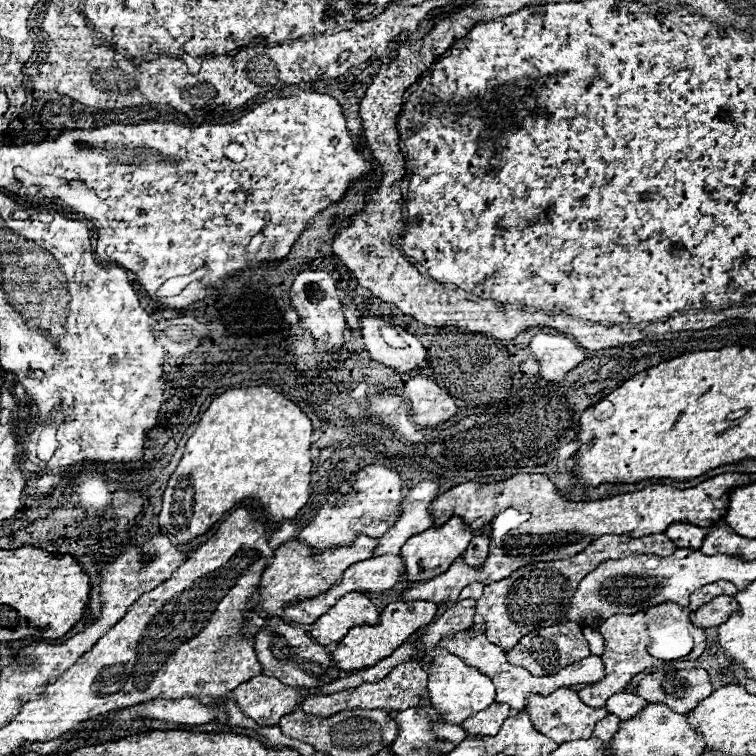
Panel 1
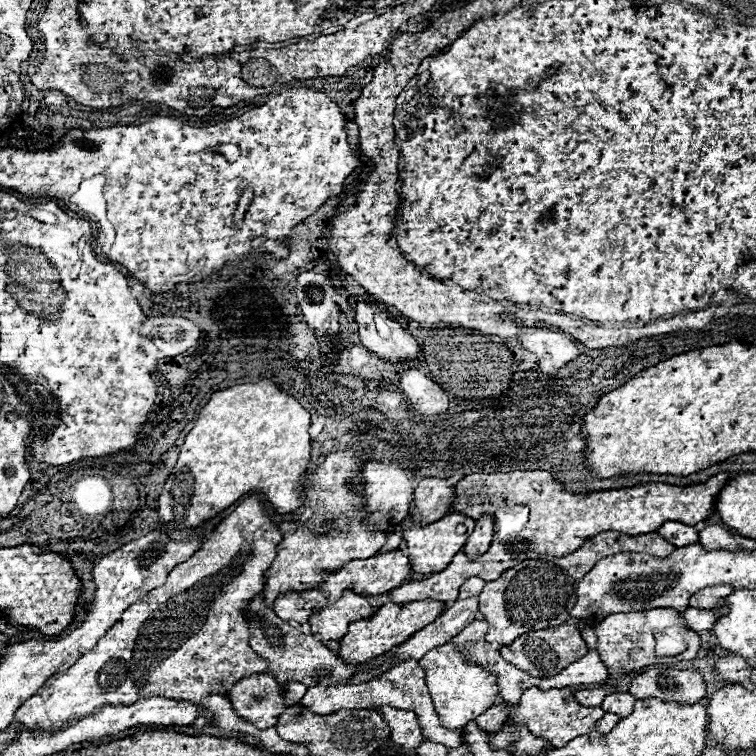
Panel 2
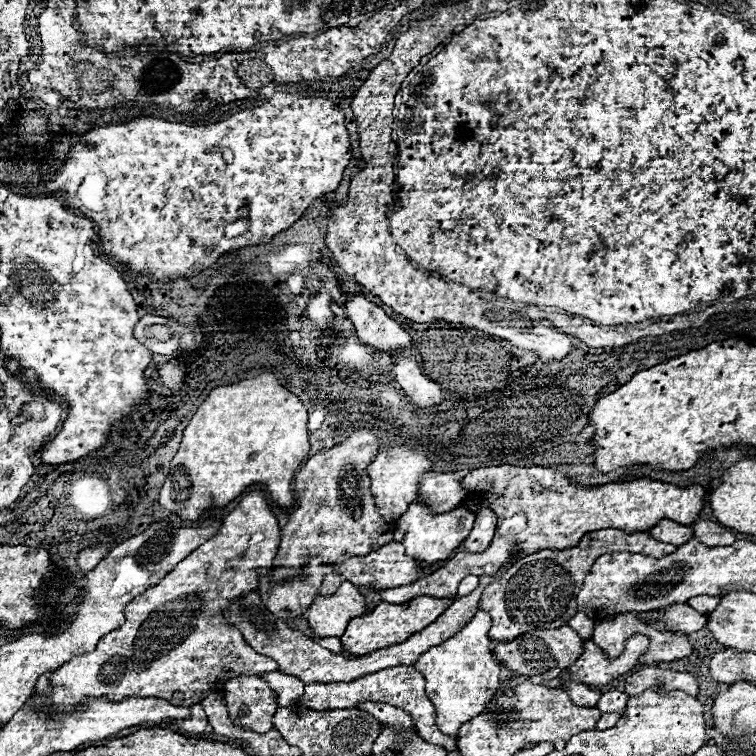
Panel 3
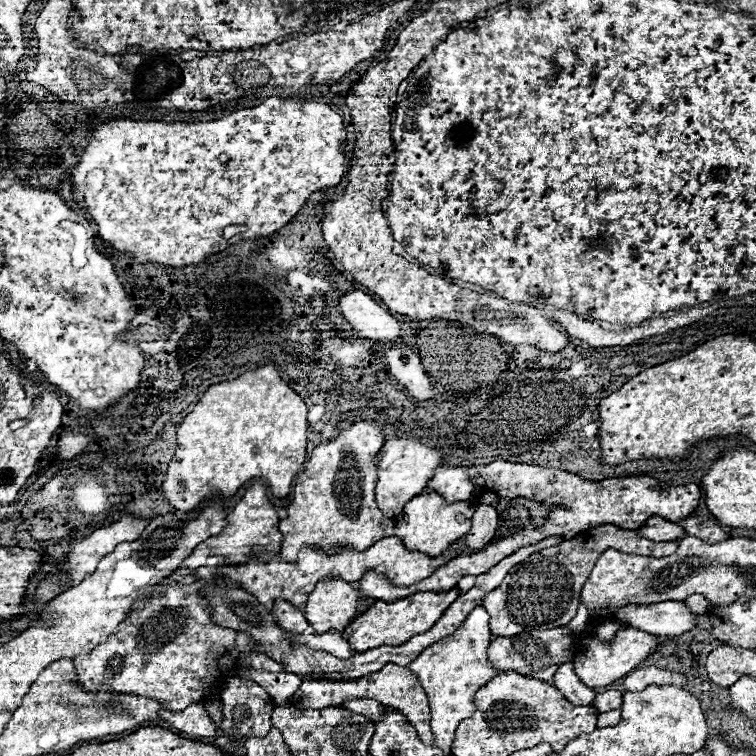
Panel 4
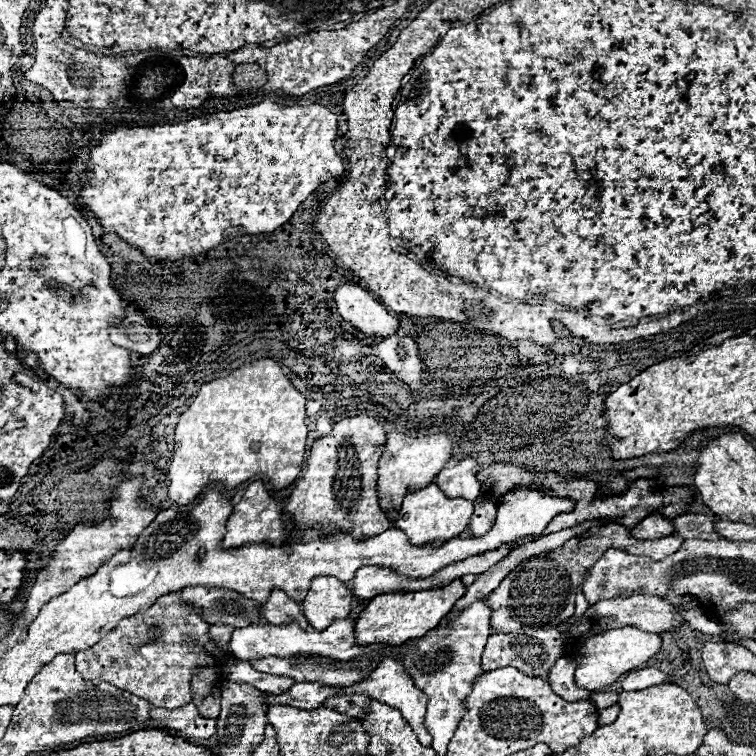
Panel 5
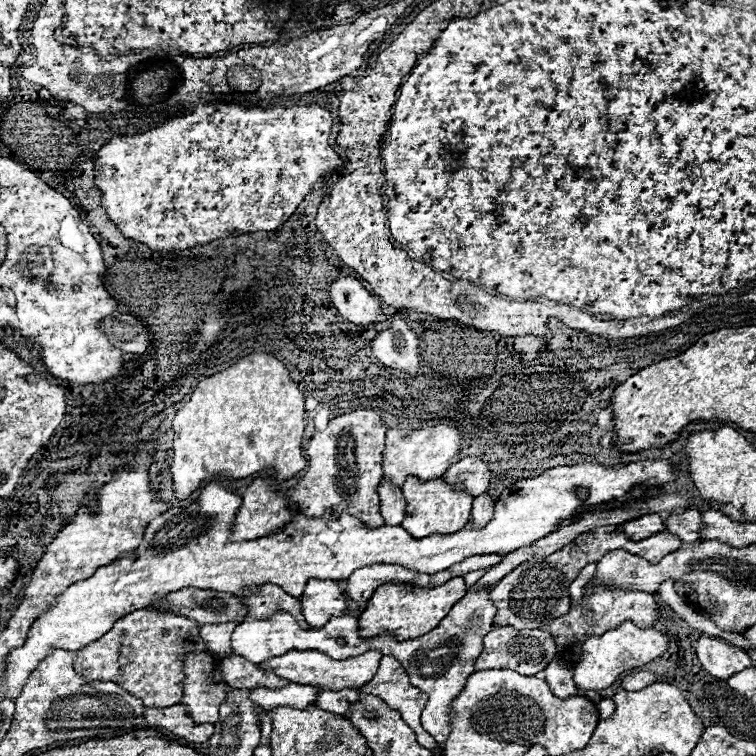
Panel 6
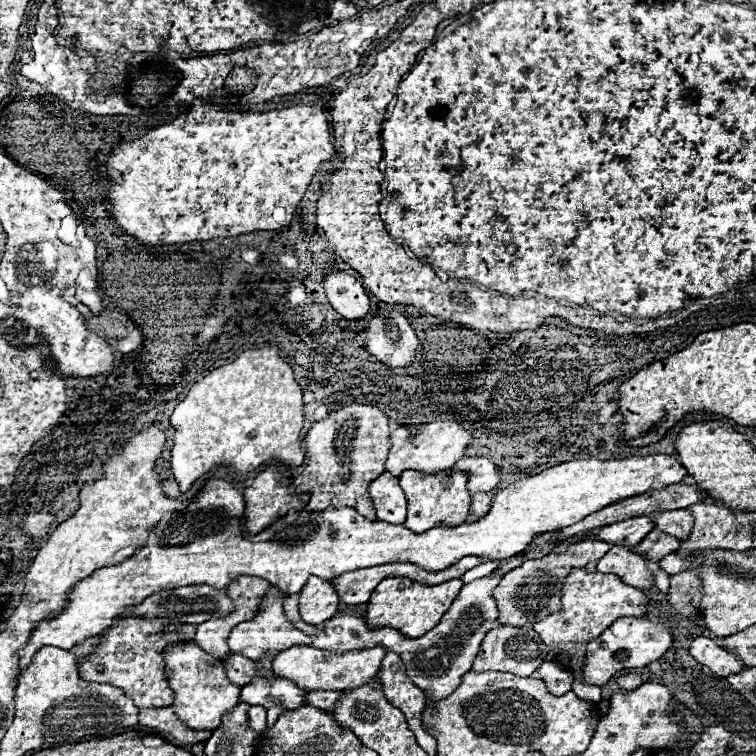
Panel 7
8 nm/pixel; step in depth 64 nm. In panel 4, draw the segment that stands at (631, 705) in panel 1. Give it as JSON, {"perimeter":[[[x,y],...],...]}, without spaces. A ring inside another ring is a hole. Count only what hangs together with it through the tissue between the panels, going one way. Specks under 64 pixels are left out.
{"perimeter":[[[608,690],[608,692],[596,694],[592,706],[594,706],[598,712],[606,712],[606,710],[620,708],[620,706],[622,706],[622,694],[620,694],[618,690]]]}

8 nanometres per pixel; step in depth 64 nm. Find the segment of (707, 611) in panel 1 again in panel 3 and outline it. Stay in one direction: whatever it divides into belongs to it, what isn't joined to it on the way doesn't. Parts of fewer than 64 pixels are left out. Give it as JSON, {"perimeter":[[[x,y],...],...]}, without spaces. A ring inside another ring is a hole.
{"perimeter":[[[672,604],[656,608],[656,618],[648,620],[648,626],[654,630],[670,630],[676,634],[690,634],[706,626],[708,616],[696,612],[688,604]]]}

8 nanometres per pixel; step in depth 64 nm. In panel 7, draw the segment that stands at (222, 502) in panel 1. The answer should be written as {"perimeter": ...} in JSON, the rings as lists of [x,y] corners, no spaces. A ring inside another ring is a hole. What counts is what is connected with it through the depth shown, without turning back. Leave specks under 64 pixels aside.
{"perimeter":[[[272,346],[244,350],[232,364],[212,370],[190,388],[188,396],[180,400],[170,414],[170,424],[176,430],[170,464],[180,490],[190,490],[192,482],[222,464],[230,466],[238,474],[246,474],[266,462],[280,462],[290,468],[300,466],[304,462],[304,452],[300,446],[300,430],[304,426],[302,406],[300,384],[296,382],[292,368]]]}

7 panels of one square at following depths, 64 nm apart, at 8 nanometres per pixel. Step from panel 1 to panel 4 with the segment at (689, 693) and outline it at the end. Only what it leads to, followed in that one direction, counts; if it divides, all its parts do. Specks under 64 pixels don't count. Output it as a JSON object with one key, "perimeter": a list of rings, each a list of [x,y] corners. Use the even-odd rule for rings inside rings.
{"perimeter":[[[648,666],[648,668],[642,668],[642,670],[632,670],[626,678],[624,678],[624,688],[628,692],[638,692],[638,690],[644,690],[646,686],[650,684],[656,684],[656,686],[686,686],[686,680],[682,674],[676,674],[676,672],[668,672],[668,670],[662,670],[662,668],[654,668],[654,666]]]}

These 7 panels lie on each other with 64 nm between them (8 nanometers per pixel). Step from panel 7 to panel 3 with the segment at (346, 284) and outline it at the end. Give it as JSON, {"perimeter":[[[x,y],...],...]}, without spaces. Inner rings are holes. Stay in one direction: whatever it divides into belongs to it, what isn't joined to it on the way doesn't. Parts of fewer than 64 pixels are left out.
{"perimeter":[[[362,294],[350,296],[344,308],[348,320],[358,332],[358,338],[364,344],[370,344],[380,350],[404,350],[412,346],[412,338],[408,336],[408,332],[380,306],[376,306]]]}

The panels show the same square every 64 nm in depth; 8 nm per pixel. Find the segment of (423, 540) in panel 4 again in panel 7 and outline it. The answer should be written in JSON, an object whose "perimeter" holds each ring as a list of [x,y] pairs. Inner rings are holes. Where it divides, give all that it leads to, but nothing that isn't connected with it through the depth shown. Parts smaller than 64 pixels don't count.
{"perimeter":[[[452,468],[440,470],[436,474],[404,470],[399,478],[399,484],[406,492],[406,500],[408,500],[408,514],[406,514],[404,526],[414,532],[422,532],[436,524],[446,524],[446,526],[462,524],[470,514],[470,500],[472,500],[470,490],[466,488],[468,478],[470,478],[468,472],[456,472]]]}

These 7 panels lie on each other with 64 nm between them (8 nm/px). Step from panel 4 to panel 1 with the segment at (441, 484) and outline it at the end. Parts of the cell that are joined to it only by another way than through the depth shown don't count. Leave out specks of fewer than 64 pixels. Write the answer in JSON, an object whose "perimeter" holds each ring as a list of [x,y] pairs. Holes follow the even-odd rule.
{"perimeter":[[[422,480],[420,484],[416,484],[404,500],[402,516],[382,536],[378,550],[374,550],[374,554],[400,554],[402,542],[406,542],[410,536],[430,528],[434,522],[432,514],[430,514],[430,505],[443,492],[445,492],[443,487],[430,480]]]}

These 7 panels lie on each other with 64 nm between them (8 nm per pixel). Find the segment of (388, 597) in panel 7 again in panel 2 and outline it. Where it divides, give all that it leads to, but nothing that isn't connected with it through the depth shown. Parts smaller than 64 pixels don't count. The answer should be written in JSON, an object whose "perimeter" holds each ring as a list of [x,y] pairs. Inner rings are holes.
{"perimeter":[[[430,598],[408,602],[408,604],[388,602],[388,604],[380,606],[374,616],[370,616],[366,620],[356,620],[348,626],[348,634],[340,640],[338,656],[342,656],[342,660],[346,664],[364,664],[364,662],[372,660],[376,654],[384,654],[384,652],[400,646],[402,642],[406,642],[406,638],[410,638],[412,634],[422,630],[422,626],[428,626],[430,622],[434,622],[434,618],[438,618],[438,614],[442,614],[442,610],[444,610],[444,604],[438,600],[430,600]]]}

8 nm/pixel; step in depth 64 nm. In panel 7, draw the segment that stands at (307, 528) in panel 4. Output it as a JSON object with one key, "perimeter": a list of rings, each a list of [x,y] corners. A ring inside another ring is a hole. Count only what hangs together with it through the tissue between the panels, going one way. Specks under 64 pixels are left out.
{"perimeter":[[[356,402],[328,412],[324,420],[312,422],[310,430],[304,436],[306,468],[294,480],[298,492],[310,492],[310,502],[308,502],[306,510],[326,510],[328,506],[332,506],[332,508],[352,506],[362,516],[376,520],[376,514],[374,514],[374,508],[372,508],[372,502],[370,502],[370,496],[368,496],[368,484],[384,472],[384,464],[386,464],[386,458],[388,458],[390,430],[392,430],[390,418],[381,409],[370,404]]]}

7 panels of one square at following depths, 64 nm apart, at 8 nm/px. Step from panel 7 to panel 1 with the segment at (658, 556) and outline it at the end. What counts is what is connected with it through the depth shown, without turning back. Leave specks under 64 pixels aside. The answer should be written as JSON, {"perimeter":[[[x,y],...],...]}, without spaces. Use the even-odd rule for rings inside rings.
{"perimeter":[[[602,534],[596,538],[582,554],[570,556],[558,562],[538,562],[530,566],[522,566],[508,578],[502,578],[494,584],[484,586],[482,598],[476,600],[476,614],[482,614],[486,624],[486,638],[500,646],[502,650],[510,650],[518,644],[518,640],[538,628],[546,628],[552,624],[560,624],[566,618],[568,604],[578,588],[578,582],[590,574],[600,562],[626,558],[628,554],[654,554],[666,557],[676,550],[676,544],[666,534],[650,534],[642,538],[630,538],[624,534]]]}

